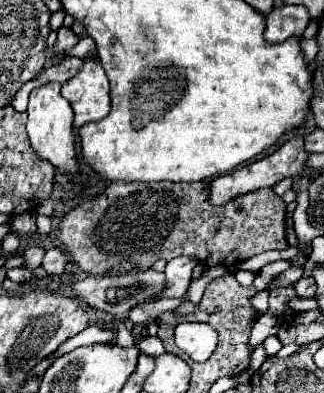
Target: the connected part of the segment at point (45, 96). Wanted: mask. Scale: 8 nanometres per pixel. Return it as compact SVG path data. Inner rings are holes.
M49 83L33 89L27 107L27 133L31 147L41 159L51 161L65 173L75 173L75 139L73 139L73 111L65 97L61 97L61 83Z

